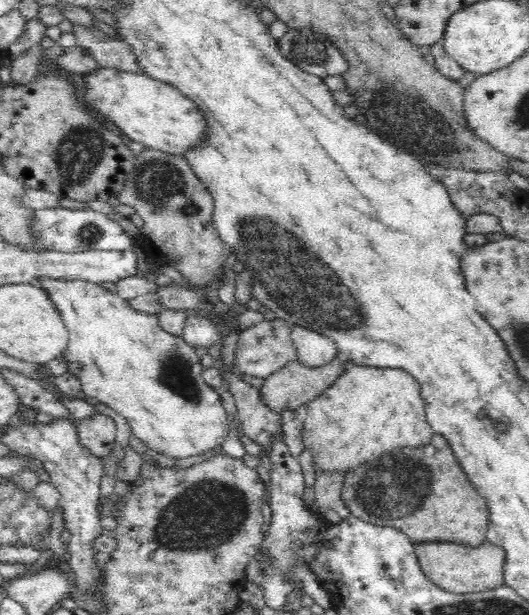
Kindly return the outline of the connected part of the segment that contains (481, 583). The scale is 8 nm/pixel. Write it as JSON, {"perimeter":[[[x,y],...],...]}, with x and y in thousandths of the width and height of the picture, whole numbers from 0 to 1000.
{"perimeter":[[[921,880],[900,889],[849,881],[803,881],[783,883],[783,889],[807,943],[820,946],[837,959],[883,966],[928,959],[953,950],[957,898],[943,886]]]}

